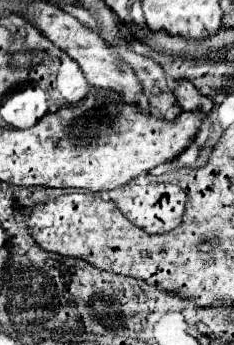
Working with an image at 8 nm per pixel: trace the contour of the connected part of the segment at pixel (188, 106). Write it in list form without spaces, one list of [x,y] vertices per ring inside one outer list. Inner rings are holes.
[[[177,80],[173,84],[173,94],[175,94],[179,106],[187,112],[203,110],[205,114],[209,114],[213,108],[213,100],[209,96],[203,96],[189,80]]]

